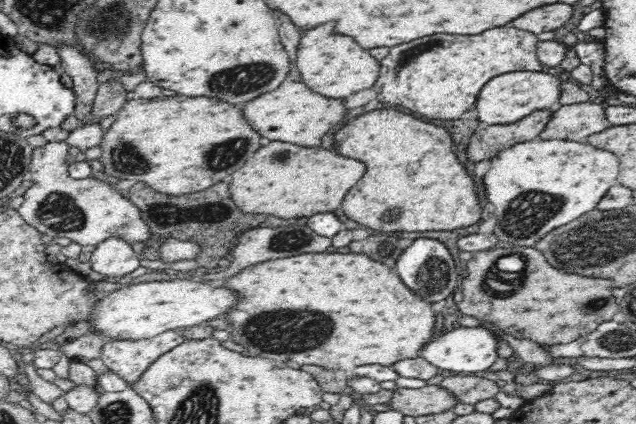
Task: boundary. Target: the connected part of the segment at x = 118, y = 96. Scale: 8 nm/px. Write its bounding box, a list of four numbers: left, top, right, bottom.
[89,80,126,123]

